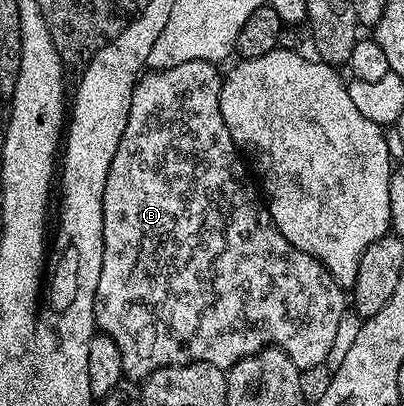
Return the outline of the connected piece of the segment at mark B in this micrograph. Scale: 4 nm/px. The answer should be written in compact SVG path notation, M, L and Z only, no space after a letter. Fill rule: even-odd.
M184 61L163 71L147 70L134 84L132 105L128 109L128 125L124 125L124 137L120 137L120 145L116 145L116 157L112 157L108 177L104 181L104 265L100 269L100 281L96 285L94 322L101 334L116 341L116 346L120 349L122 374L127 380L141 381L161 367L188 365L196 361L228 369L236 361L273 346L288 353L288 357L300 369L321 368L335 340L340 317L348 310L347 292L338 286L328 269L324 269L324 265L316 257L296 249L282 236L280 229L276 229L270 216L270 208L266 206L259 188L252 182L248 167L246 172L246 167L242 164L243 156L232 141L232 133L228 133L228 125L224 125L224 117L220 113L223 76L220 71L218 75L218 70L215 64L208 61Z

